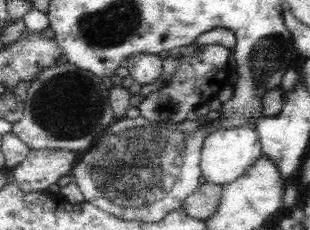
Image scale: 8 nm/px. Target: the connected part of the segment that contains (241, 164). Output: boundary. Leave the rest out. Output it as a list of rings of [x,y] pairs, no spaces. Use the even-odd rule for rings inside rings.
[[[242,127],[212,132],[204,140],[202,146],[202,176],[204,176],[208,184],[225,186],[238,179],[238,177],[242,177],[245,171],[248,171],[261,155],[261,141],[255,128]]]

